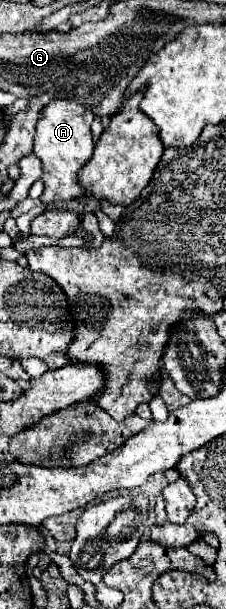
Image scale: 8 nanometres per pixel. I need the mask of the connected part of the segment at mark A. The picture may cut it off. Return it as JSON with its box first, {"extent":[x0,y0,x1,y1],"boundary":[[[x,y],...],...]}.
{"extent":[34,100,94,204],"boundary":[[[52,100],[44,108],[34,138],[34,154],[42,160],[44,166],[42,172],[44,194],[40,198],[44,204],[58,202],[58,200],[74,200],[86,194],[86,190],[78,184],[78,170],[90,160],[94,150],[92,132],[90,132],[92,120],[94,114],[88,112],[84,106],[76,104],[74,100]]]}

